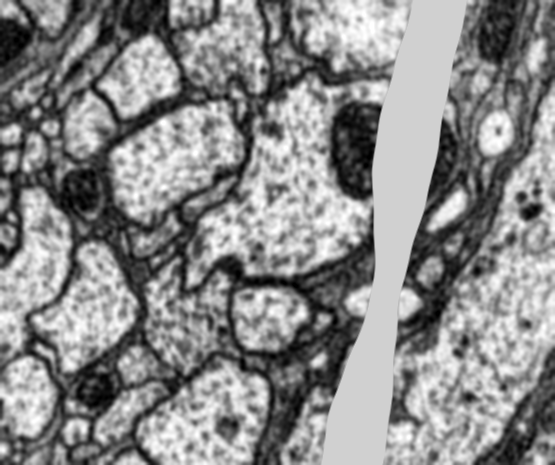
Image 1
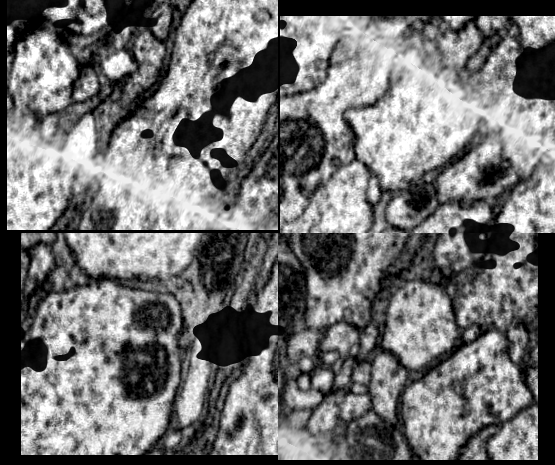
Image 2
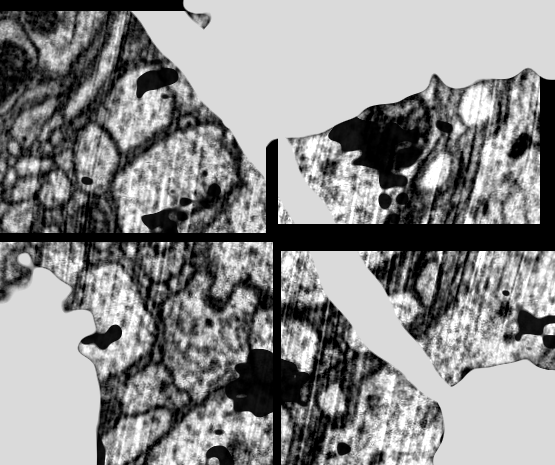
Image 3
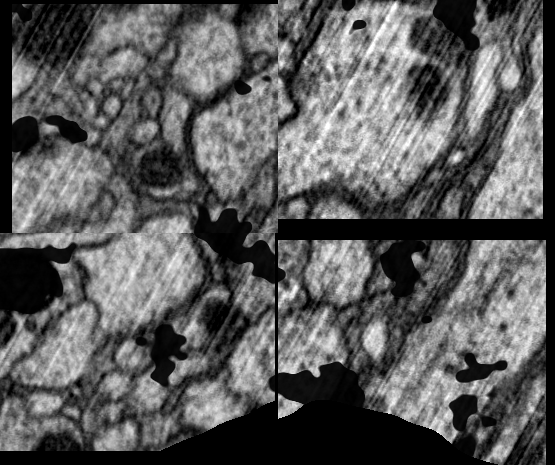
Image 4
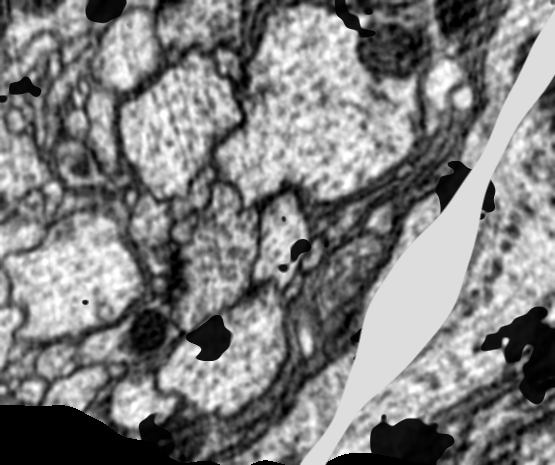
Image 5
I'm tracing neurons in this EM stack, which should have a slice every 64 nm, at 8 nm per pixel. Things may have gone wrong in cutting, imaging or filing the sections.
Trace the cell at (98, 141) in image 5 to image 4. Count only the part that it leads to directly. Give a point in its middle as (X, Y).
(178, 108)

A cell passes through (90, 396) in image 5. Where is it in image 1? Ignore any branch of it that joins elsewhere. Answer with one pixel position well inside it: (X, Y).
(116, 423)

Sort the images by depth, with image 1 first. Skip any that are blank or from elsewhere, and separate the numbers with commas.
1, 3, 2, 4, 5

